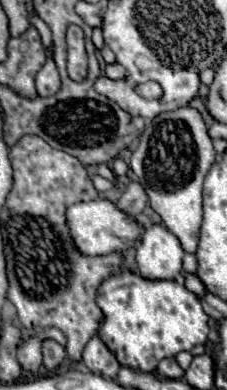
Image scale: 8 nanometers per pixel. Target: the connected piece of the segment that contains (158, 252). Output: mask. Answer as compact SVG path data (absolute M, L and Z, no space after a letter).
M149 224L137 246L139 274L151 280L175 280L181 272L183 246L179 238L161 224Z

